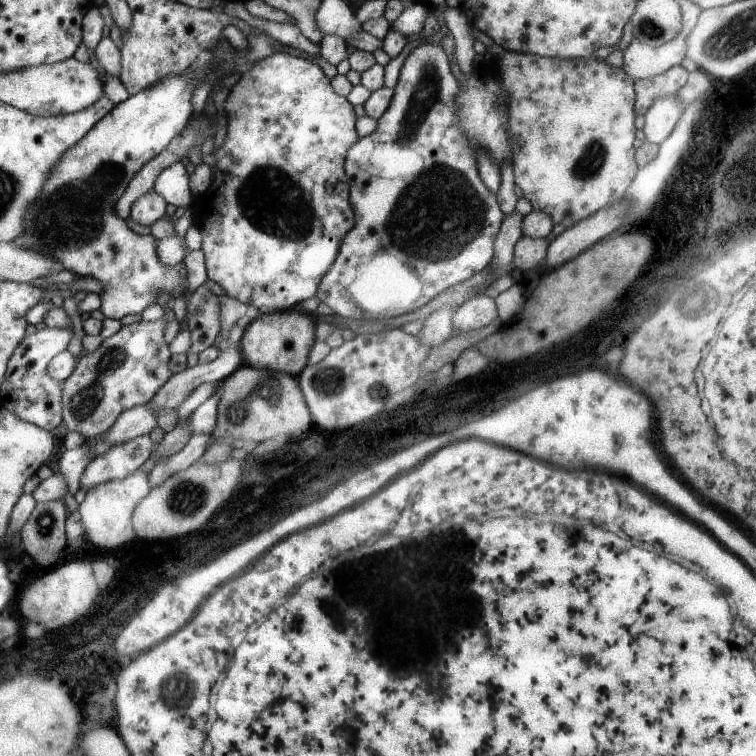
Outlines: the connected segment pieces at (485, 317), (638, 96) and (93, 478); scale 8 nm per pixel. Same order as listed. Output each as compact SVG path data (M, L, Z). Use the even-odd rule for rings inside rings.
M481 293L456 308L452 316L452 328L460 332L478 330L492 321L497 322L496 315L494 300Z
M673 65L662 73L635 79L635 116L642 115L656 98L677 95L677 90L685 84L687 75L686 69L680 65Z
M147 435L108 448L100 457L91 459L82 470L78 489L93 490L98 484L124 479L137 470L152 451Z

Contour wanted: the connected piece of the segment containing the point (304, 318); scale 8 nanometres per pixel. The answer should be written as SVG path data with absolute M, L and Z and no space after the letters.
M299 308L258 314L242 330L241 340L237 346L244 356L243 364L266 371L298 375L308 363L308 352L315 342L314 328L314 316Z

